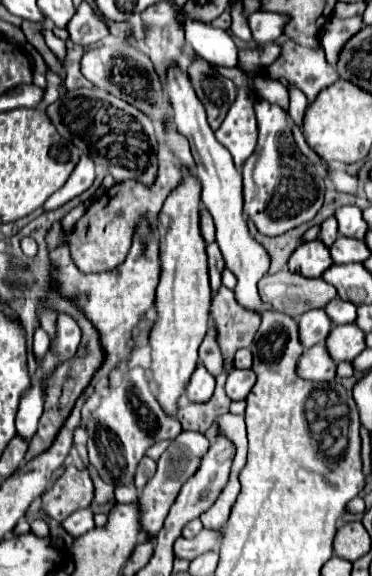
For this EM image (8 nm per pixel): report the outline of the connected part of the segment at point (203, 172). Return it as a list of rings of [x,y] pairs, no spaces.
[[[168,64],[166,90],[168,90],[170,102],[172,102],[172,110],[174,110],[172,118],[174,118],[176,130],[182,136],[186,136],[188,142],[190,142],[190,150],[192,150],[192,156],[194,156],[194,162],[196,162],[196,176],[202,182],[202,202],[204,202],[204,206],[208,208],[208,212],[212,214],[212,218],[216,222],[216,240],[218,240],[218,246],[224,254],[226,268],[230,272],[234,272],[234,276],[238,278],[238,284],[234,288],[236,300],[238,300],[240,306],[244,306],[248,310],[262,312],[264,304],[258,296],[256,284],[268,272],[270,256],[264,250],[264,246],[250,236],[248,222],[246,222],[246,216],[242,212],[242,204],[244,204],[242,174],[236,170],[230,152],[214,138],[214,132],[212,132],[212,128],[208,126],[208,120],[206,120],[204,104],[198,100],[196,92],[192,90],[190,78],[182,70],[180,64]]]

